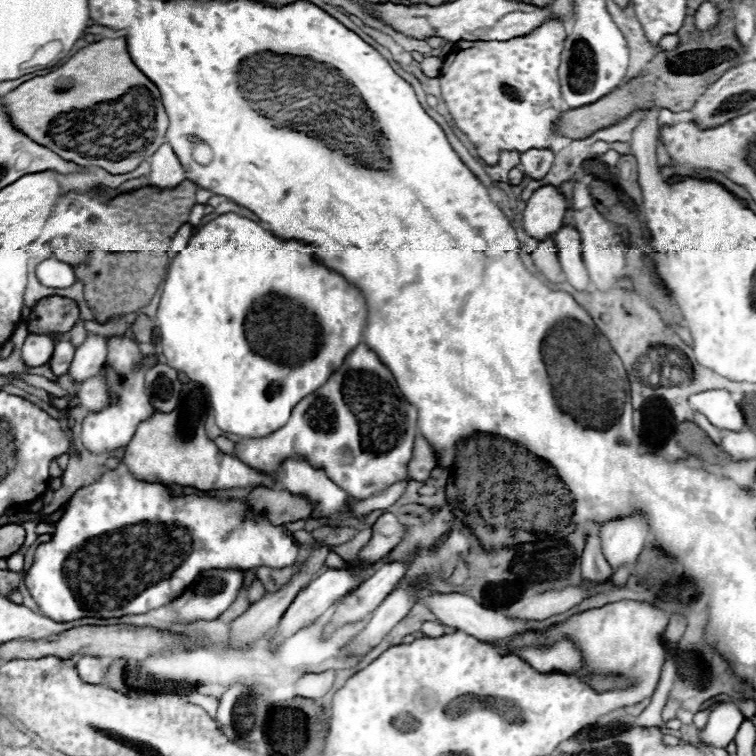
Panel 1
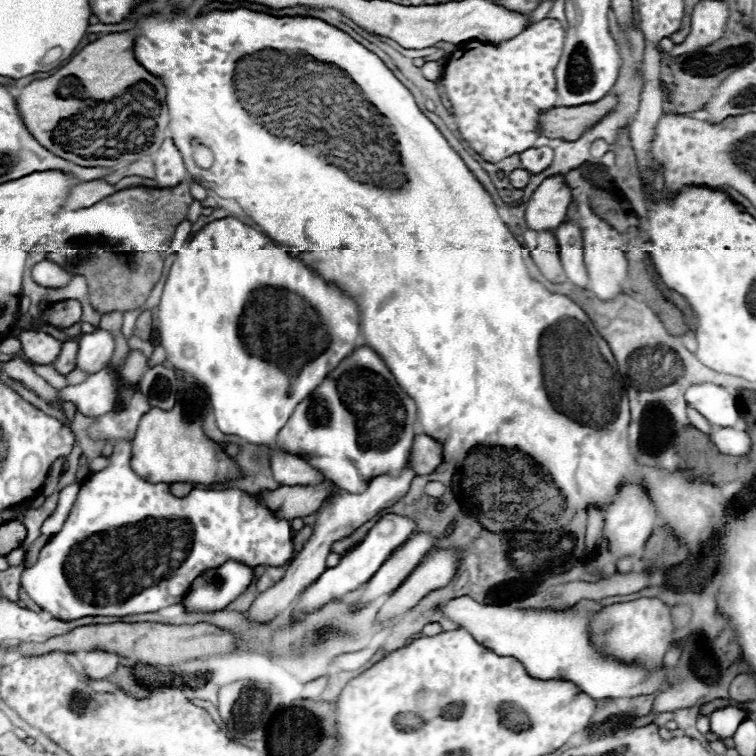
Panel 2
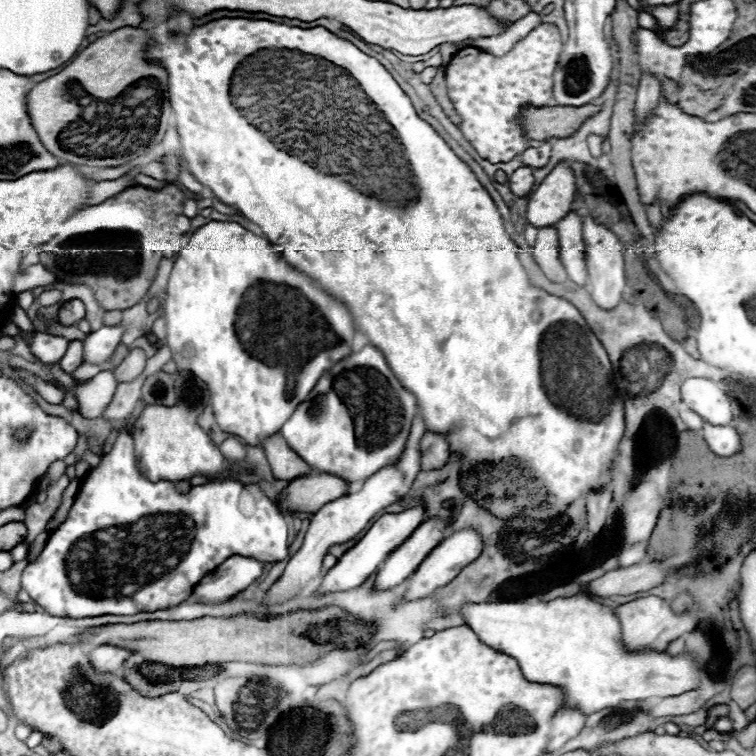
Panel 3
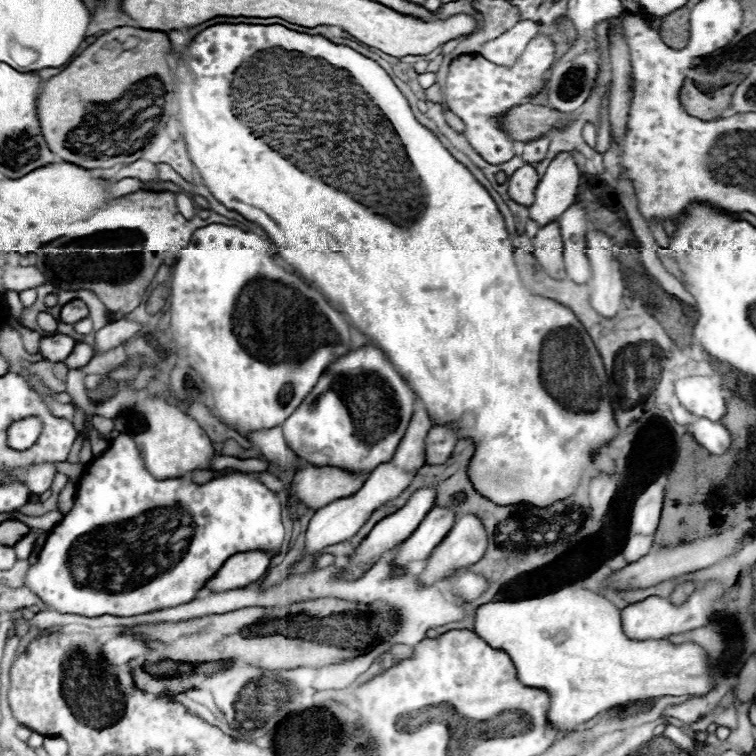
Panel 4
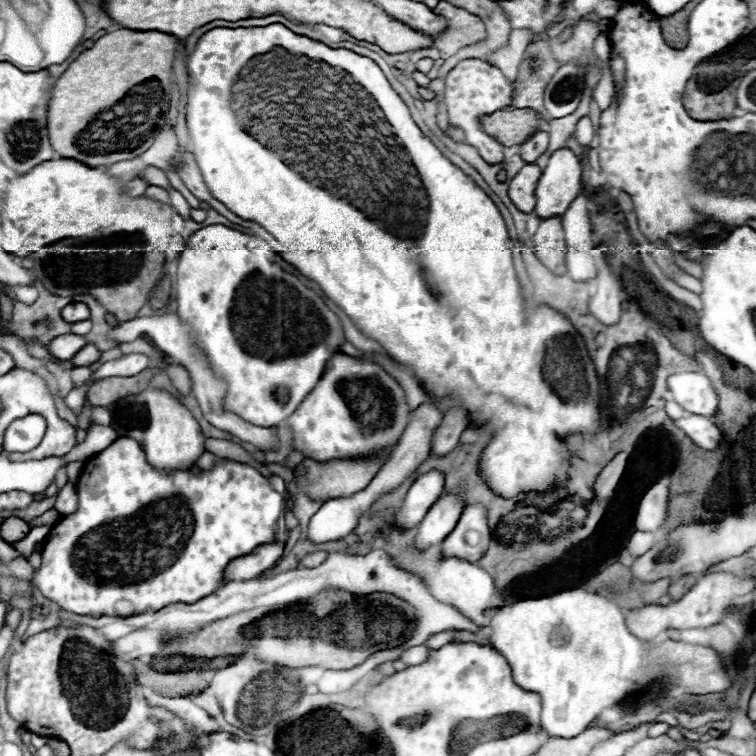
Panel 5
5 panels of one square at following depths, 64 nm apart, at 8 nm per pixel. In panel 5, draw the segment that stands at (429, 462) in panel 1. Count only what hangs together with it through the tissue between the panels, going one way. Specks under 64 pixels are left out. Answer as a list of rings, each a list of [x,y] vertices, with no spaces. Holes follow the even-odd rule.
[[[450,410],[444,420],[440,422],[440,426],[436,428],[434,436],[432,436],[432,444],[430,444],[430,454],[438,454],[440,458],[446,456],[450,450],[454,450],[454,446],[458,446],[460,434],[466,430],[468,426],[468,416],[464,410]]]

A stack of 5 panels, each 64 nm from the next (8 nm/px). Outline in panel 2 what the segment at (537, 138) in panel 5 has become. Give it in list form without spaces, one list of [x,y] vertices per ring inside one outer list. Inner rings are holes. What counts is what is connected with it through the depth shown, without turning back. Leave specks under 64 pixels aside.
[[[542,146],[542,148],[530,148],[526,152],[520,154],[520,162],[524,170],[530,170],[530,174],[540,174],[544,172],[554,158],[554,150],[550,146]]]

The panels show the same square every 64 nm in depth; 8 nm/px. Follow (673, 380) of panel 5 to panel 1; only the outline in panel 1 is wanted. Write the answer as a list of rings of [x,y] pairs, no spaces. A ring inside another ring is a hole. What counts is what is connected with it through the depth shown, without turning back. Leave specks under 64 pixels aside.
[[[708,390],[690,396],[690,406],[704,414],[716,428],[740,432],[746,424],[740,406],[734,402],[728,390]]]

